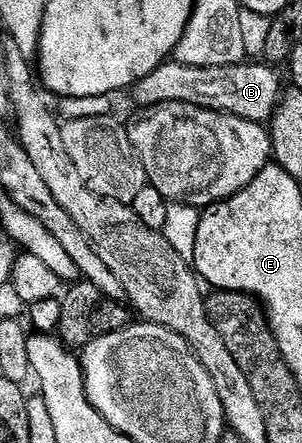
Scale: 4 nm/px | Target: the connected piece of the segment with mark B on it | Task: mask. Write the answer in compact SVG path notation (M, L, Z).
M167 60L133 86L135 107L183 102L209 110L222 110L225 114L240 116L244 120L269 123L283 96L284 85L282 86L282 78L274 71L277 69L273 65L261 61L252 62L244 61L239 66L196 68Z

